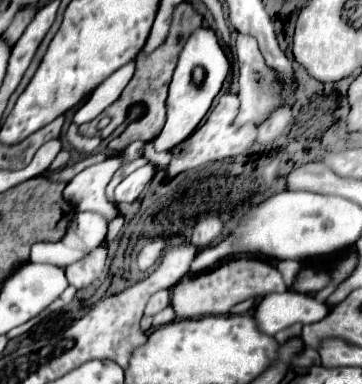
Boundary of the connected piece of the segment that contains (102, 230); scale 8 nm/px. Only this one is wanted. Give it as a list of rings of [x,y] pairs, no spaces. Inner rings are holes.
[[[78,213],[58,243],[44,243],[44,247],[32,247],[32,263],[48,263],[56,267],[68,267],[84,259],[92,249],[100,247],[108,233],[108,221],[100,213]]]

